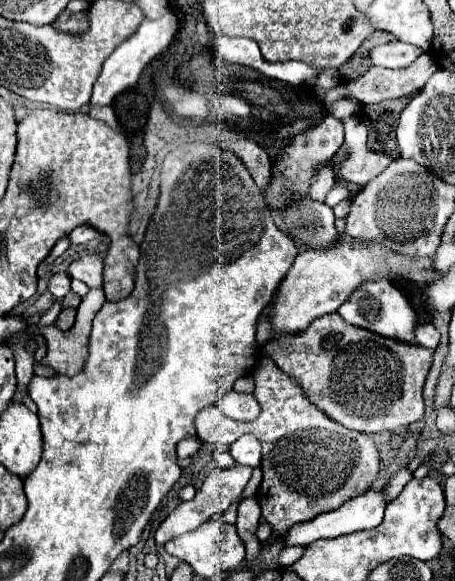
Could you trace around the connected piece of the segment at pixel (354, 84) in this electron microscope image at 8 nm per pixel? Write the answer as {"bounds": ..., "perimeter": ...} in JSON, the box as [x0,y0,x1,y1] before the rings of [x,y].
{"bounds":[336,55,436,105],"perimeter":[[[422,55],[410,67],[404,69],[382,69],[370,67],[364,75],[336,87],[338,95],[350,95],[364,105],[380,103],[386,99],[400,99],[412,95],[424,87],[430,75],[436,71],[436,63],[430,55]]]}

